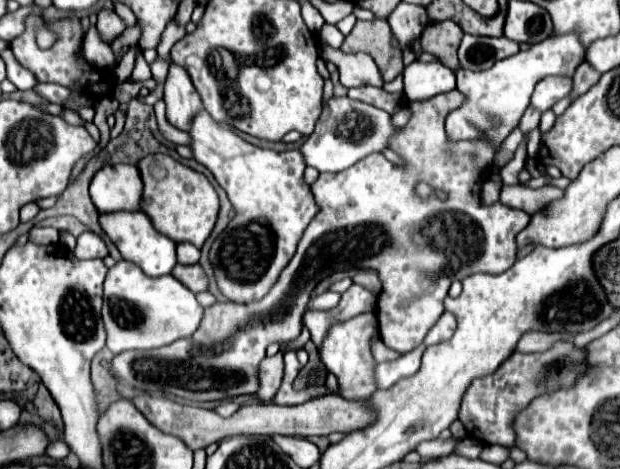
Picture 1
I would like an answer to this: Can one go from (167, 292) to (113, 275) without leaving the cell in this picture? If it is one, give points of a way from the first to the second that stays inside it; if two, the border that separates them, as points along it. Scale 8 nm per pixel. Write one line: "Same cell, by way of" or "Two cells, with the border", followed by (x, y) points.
Same cell, by way of (153, 296), (122, 275)

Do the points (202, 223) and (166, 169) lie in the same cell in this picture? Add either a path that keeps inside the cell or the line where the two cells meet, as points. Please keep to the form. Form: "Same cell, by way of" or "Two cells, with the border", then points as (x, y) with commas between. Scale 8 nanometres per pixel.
Same cell, by way of (202, 222), (185, 218)

